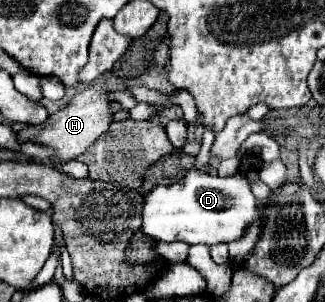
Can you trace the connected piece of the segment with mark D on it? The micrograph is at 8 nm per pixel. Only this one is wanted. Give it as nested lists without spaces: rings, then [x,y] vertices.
[[[206,131],[202,149],[196,155],[194,167],[174,185],[164,187],[156,185],[152,191],[144,193],[144,205],[142,205],[142,233],[150,239],[158,241],[184,241],[188,245],[218,245],[218,243],[230,243],[246,231],[246,225],[250,225],[256,219],[256,205],[254,195],[248,187],[248,181],[242,175],[234,177],[212,177],[204,169],[208,163],[208,149],[214,143],[214,133]]]

